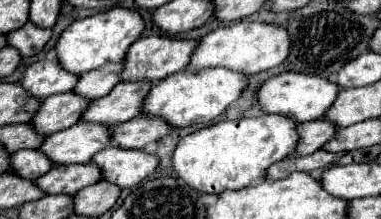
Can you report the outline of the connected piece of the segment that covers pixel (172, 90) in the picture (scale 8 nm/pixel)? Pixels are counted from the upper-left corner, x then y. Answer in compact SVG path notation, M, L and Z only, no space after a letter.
M213 67L199 73L179 71L175 75L169 75L153 83L151 91L147 93L147 99L143 99L141 115L161 117L167 125L177 129L191 127L197 123L209 123L215 117L219 117L233 101L239 99L243 87L245 87L245 77L241 73L233 73L223 67Z

